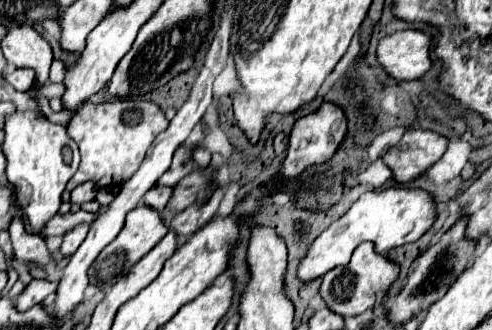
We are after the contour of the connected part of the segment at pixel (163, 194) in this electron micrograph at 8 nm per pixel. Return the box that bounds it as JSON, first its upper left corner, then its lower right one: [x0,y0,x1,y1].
[143,184,173,212]

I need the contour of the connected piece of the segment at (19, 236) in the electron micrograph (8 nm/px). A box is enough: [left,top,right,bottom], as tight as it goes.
[9,214,49,266]

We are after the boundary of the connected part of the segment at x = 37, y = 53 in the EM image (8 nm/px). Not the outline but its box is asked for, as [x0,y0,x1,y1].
[1,26,53,90]

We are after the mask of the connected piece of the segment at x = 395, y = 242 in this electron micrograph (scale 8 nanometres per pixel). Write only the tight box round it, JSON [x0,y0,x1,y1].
[299,188,437,280]

